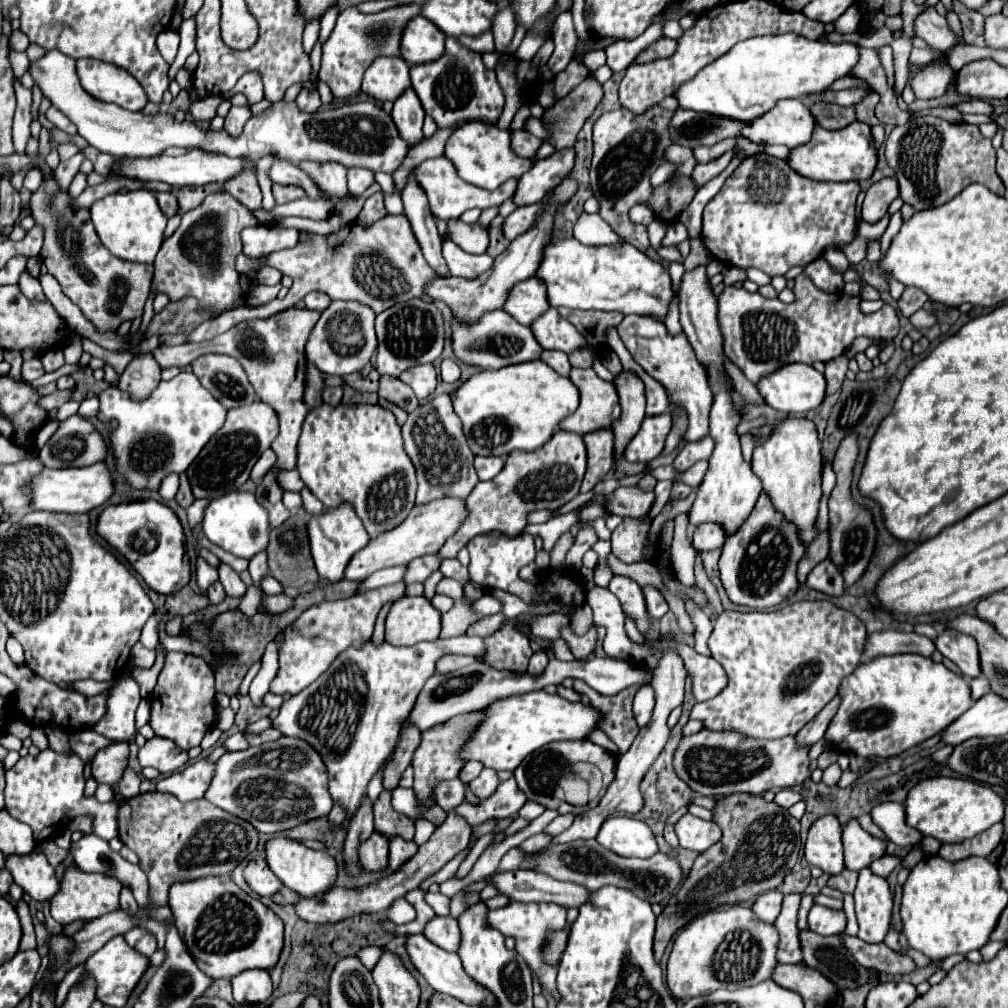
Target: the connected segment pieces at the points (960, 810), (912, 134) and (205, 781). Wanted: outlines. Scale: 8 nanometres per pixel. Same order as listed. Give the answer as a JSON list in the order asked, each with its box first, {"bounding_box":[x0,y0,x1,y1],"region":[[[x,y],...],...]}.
[{"bounding_box":[905,777,1005,843],"region":[[[929,777],[919,781],[915,787],[911,787],[905,801],[905,815],[907,815],[907,823],[913,829],[917,829],[921,835],[935,837],[941,843],[959,843],[999,823],[1003,819],[1003,807],[1005,807],[1003,799],[989,785],[963,779],[963,777]]]},{"bounding_box":[885,117,1005,211],"region":[[[911,117],[905,125],[895,127],[885,141],[885,157],[889,167],[895,171],[899,181],[901,199],[913,205],[917,211],[947,203],[953,195],[965,189],[969,183],[983,183],[997,195],[1005,195],[1005,185],[995,173],[995,149],[991,139],[983,137],[975,125],[969,123],[947,123],[937,117]]]},{"bounding_box":[157,759,213,803],"region":[[[197,759],[195,763],[187,765],[181,771],[175,771],[173,775],[157,781],[157,791],[171,793],[179,801],[187,803],[197,797],[203,797],[203,793],[209,787],[209,781],[213,777],[213,763],[207,763],[205,759]]]}]

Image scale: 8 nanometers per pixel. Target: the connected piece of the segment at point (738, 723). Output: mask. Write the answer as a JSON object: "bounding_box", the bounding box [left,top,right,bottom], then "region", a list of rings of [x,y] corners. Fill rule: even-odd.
{"bounding_box":[689,601,865,739],"region":[[[799,601],[799,603],[791,603],[791,605],[785,605],[785,609],[777,609],[777,611],[747,611],[747,613],[741,613],[741,611],[723,611],[717,621],[715,621],[715,627],[713,627],[713,633],[709,637],[709,651],[711,651],[711,657],[715,661],[721,663],[721,667],[725,669],[727,673],[727,687],[713,699],[709,701],[703,701],[703,703],[695,703],[691,713],[689,713],[689,719],[701,719],[703,727],[709,729],[709,731],[737,731],[745,737],[753,737],[753,739],[779,739],[779,737],[787,737],[787,735],[795,735],[805,723],[809,723],[809,719],[813,719],[837,693],[837,687],[841,683],[841,679],[849,673],[853,673],[859,663],[861,663],[861,649],[865,647],[865,625],[849,611],[843,611],[835,605],[831,605],[829,601]]]}

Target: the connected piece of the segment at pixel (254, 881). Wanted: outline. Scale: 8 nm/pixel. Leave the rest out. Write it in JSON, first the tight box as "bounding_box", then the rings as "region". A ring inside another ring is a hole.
{"bounding_box":[245,857,281,897],"region":[[[255,857],[249,861],[245,867],[245,881],[261,897],[273,897],[273,893],[281,889],[281,881],[273,877],[273,871],[269,869],[265,857]]]}

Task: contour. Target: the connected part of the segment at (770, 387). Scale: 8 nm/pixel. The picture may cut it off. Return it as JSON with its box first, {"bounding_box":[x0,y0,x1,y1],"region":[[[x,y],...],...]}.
{"bounding_box":[757,363,825,413],"region":[[[805,363],[785,365],[773,375],[767,375],[757,385],[759,393],[777,411],[807,413],[825,401],[825,375]]]}

